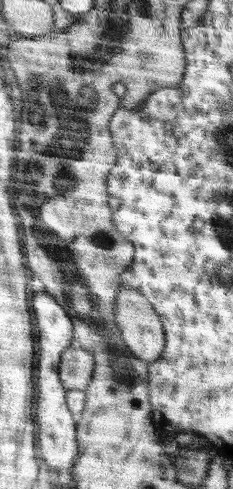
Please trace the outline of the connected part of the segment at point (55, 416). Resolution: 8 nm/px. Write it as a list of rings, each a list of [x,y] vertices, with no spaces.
[[[36,292],[34,294],[34,318],[35,318],[35,326],[36,326],[36,339],[38,342],[38,363],[35,366],[36,372],[35,376],[38,377],[38,380],[35,381],[37,384],[37,397],[35,398],[35,404],[38,405],[36,408],[36,417],[38,423],[38,448],[41,448],[42,456],[44,456],[44,462],[48,464],[52,468],[52,470],[58,472],[60,468],[70,468],[72,464],[74,464],[74,458],[76,458],[76,454],[78,454],[78,442],[77,442],[77,419],[74,418],[73,414],[70,413],[68,406],[68,392],[64,385],[61,384],[61,376],[60,376],[60,364],[62,360],[62,356],[65,354],[66,349],[71,348],[71,344],[74,344],[74,323],[73,320],[70,320],[69,313],[65,311],[65,307],[63,307],[55,298],[52,298],[50,294],[46,294],[46,292]]]

